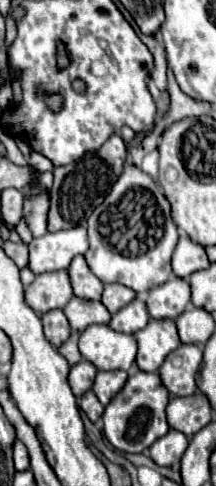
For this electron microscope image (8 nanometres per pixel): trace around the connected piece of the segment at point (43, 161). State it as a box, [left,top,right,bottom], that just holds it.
[28,149,54,173]

